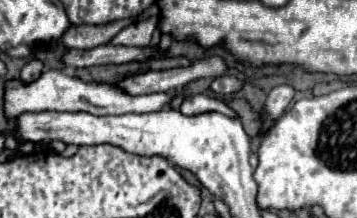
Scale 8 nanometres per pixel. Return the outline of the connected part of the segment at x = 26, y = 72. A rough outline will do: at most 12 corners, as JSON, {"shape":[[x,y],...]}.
{"shape":[[28,61],[22,69],[22,81],[34,81],[40,71],[40,61]]}

